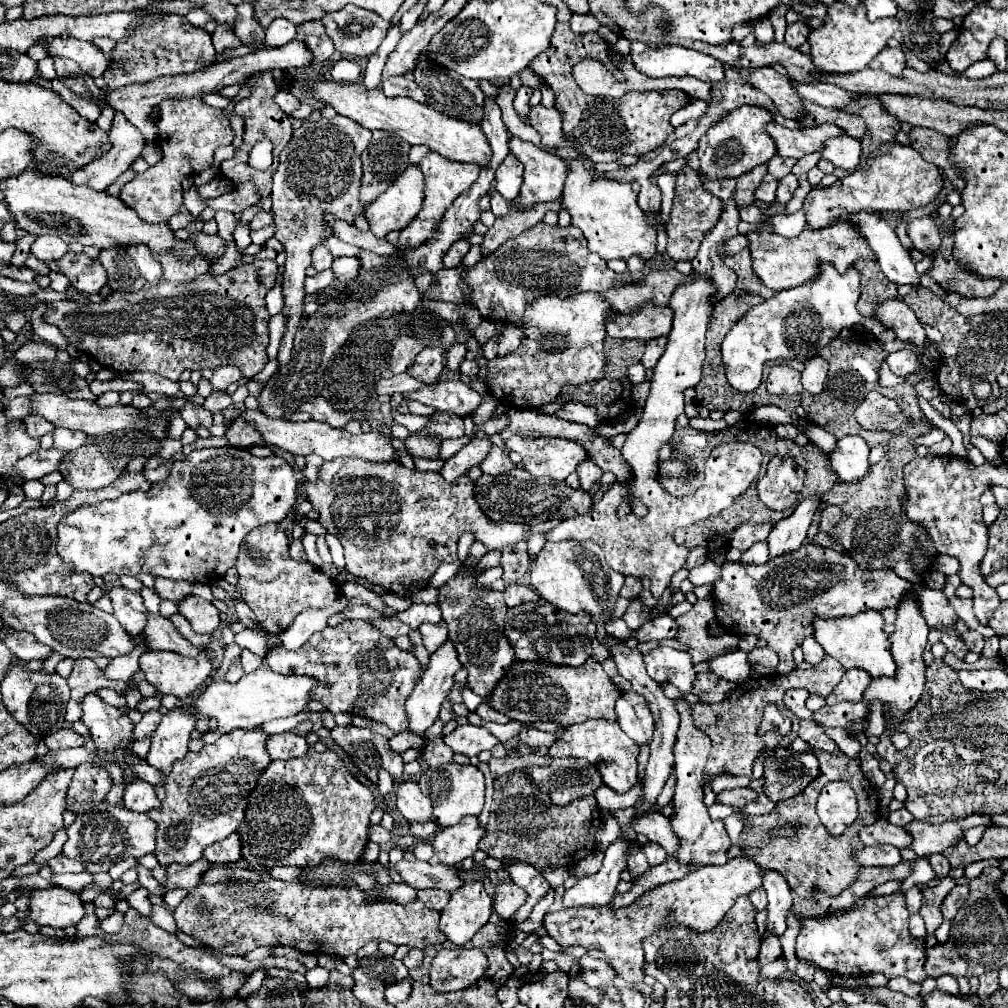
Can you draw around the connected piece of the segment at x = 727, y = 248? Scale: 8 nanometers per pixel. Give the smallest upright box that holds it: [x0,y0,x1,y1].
[720,236,748,256]

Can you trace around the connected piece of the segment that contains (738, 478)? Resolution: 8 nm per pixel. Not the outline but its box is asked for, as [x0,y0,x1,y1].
[546,272,762,598]

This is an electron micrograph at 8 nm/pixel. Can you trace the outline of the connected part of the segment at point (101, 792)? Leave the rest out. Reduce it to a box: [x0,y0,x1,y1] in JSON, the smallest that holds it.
[66,764,112,814]

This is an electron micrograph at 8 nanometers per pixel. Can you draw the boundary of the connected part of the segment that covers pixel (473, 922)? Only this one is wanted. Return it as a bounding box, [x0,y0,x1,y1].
[440,882,492,946]

